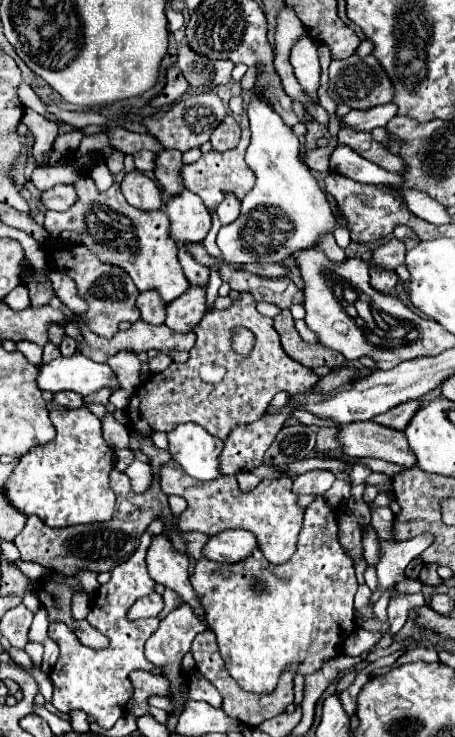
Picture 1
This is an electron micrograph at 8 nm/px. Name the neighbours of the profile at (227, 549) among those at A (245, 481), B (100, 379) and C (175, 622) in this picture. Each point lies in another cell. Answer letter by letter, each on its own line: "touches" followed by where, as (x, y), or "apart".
A: apart
B: apart
C: apart

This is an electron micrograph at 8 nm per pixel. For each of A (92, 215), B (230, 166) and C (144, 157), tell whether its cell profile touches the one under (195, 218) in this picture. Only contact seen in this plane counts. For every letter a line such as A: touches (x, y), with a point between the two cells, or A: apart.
A: touches (169, 228)
B: touches (200, 198)
C: apart

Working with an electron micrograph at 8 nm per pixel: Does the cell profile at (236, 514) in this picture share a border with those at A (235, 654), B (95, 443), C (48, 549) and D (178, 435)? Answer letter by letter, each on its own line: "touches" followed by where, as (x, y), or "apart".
A: touches (295, 546)
B: apart
C: touches (177, 525)
D: touches (209, 480)

